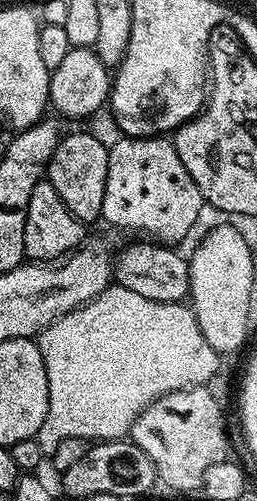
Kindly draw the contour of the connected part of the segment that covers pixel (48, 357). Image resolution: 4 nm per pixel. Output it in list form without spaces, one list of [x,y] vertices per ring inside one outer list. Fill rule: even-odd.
[[[116,283],[87,305],[56,319],[37,342],[48,375],[48,415],[36,440],[46,455],[56,451],[64,439],[97,443],[125,438],[134,420],[156,399],[172,391],[205,386],[220,369],[220,354],[204,339],[189,304],[144,299]]]

